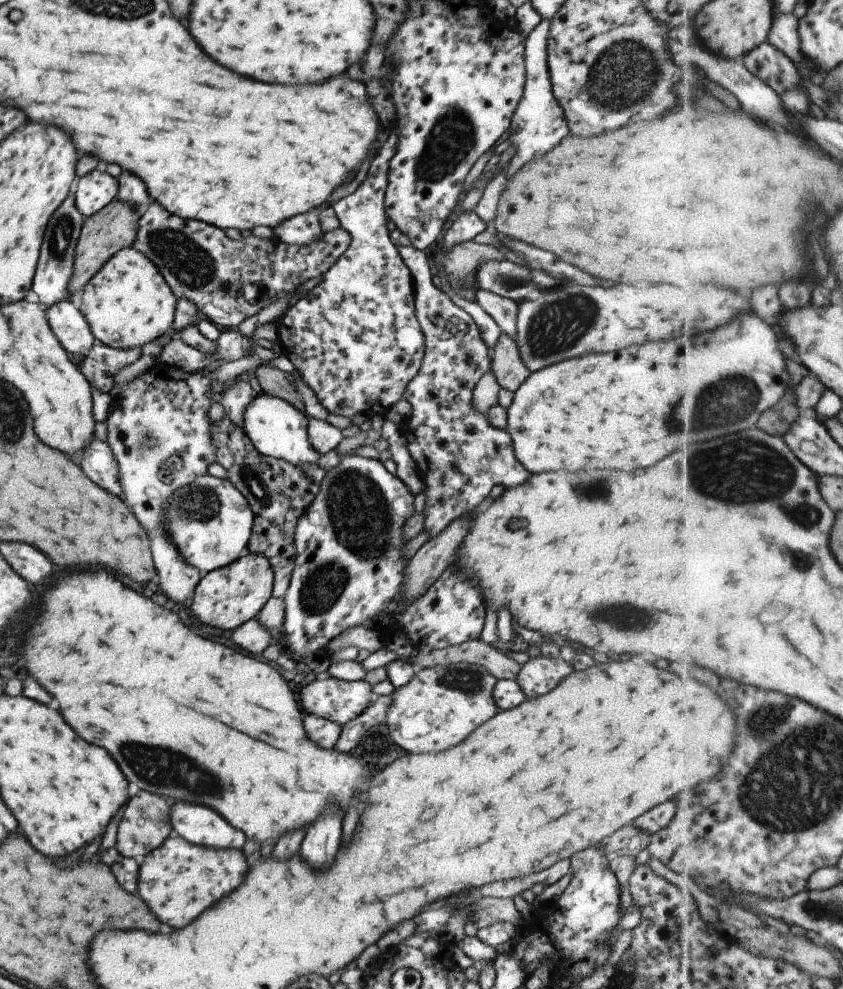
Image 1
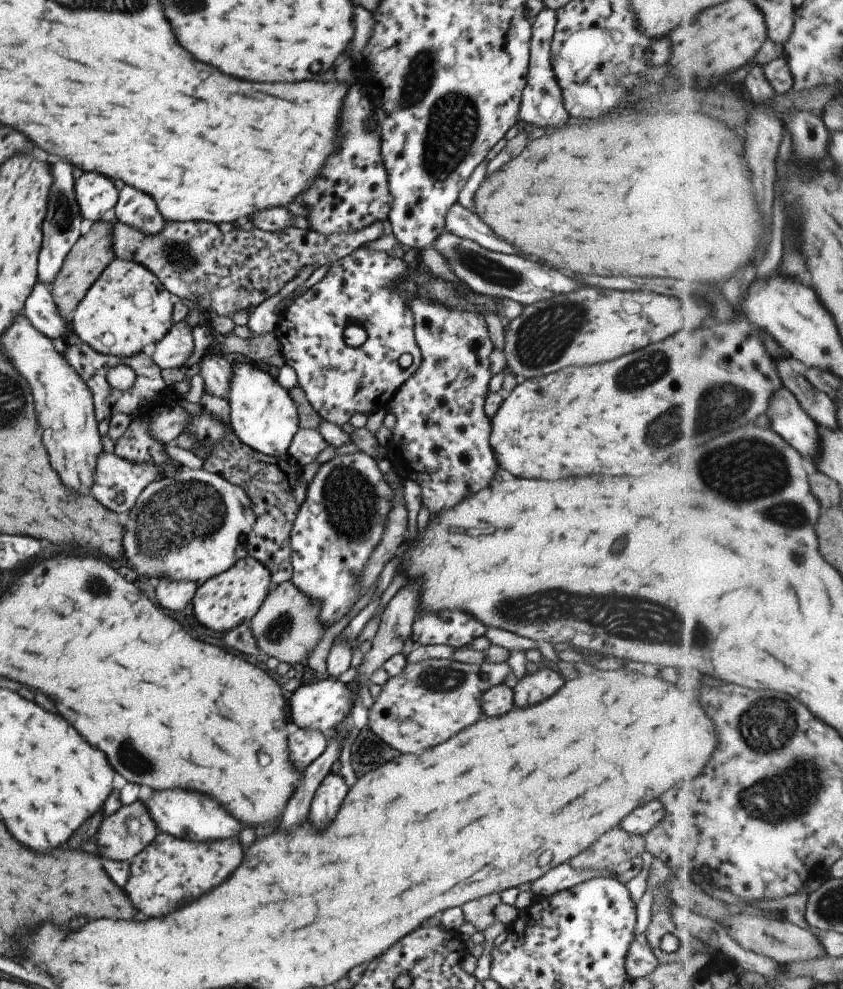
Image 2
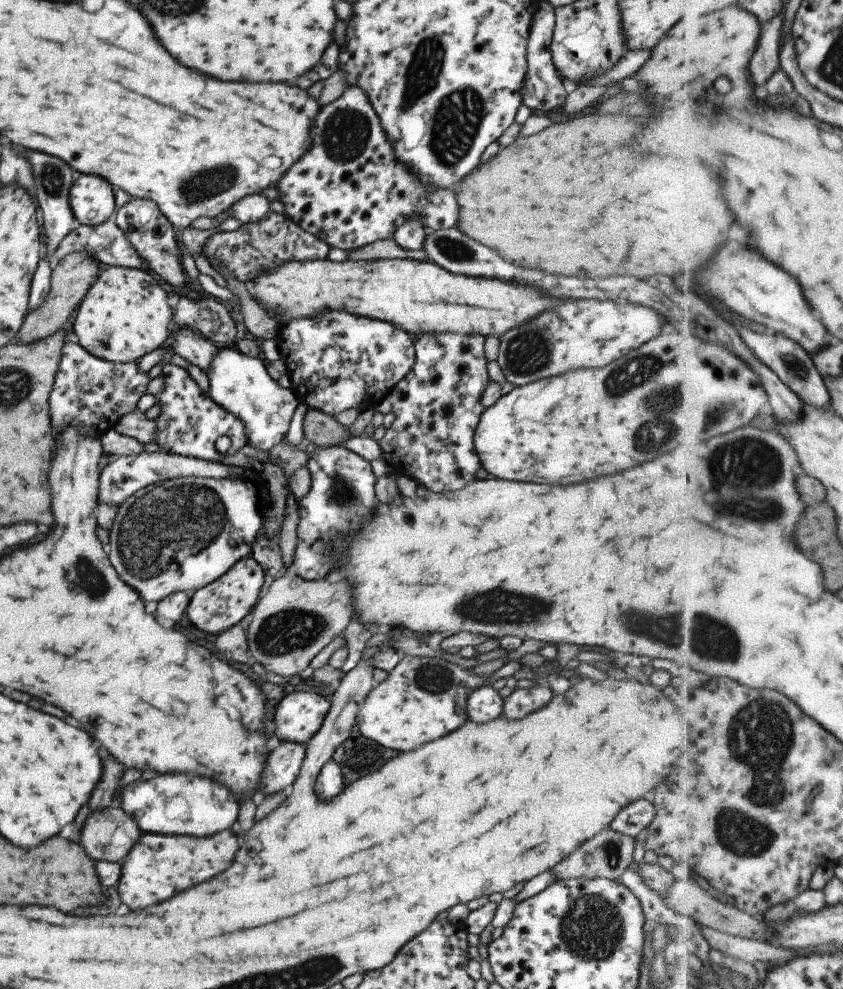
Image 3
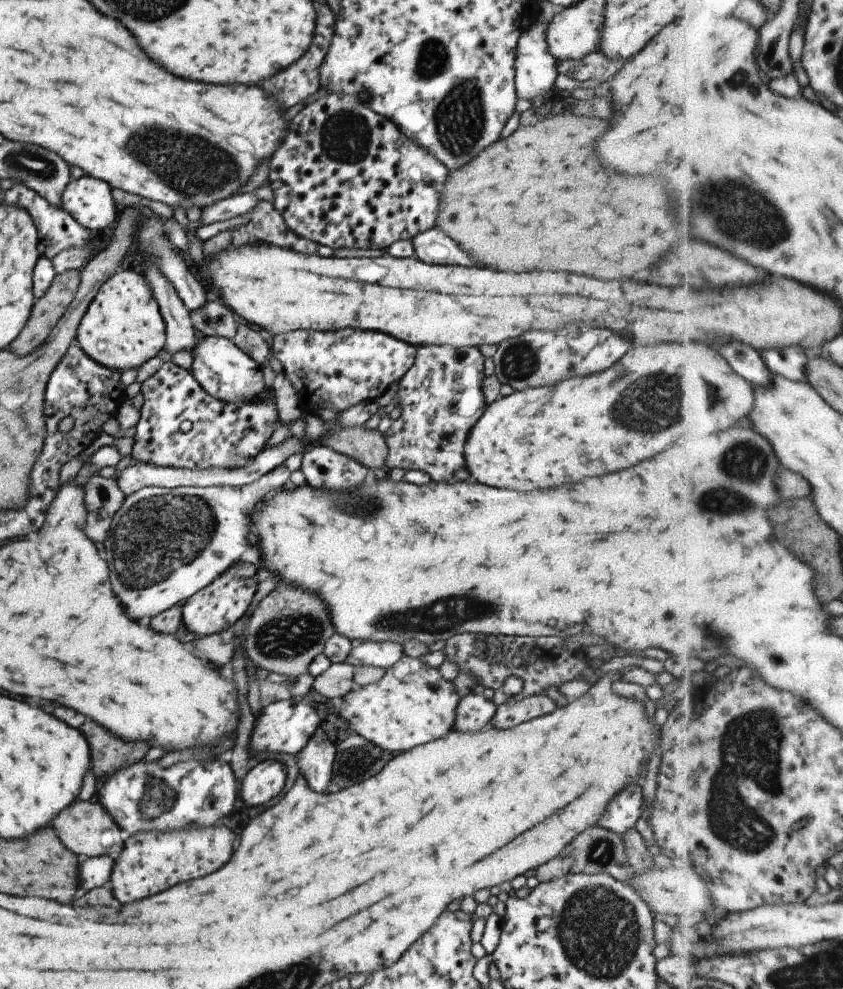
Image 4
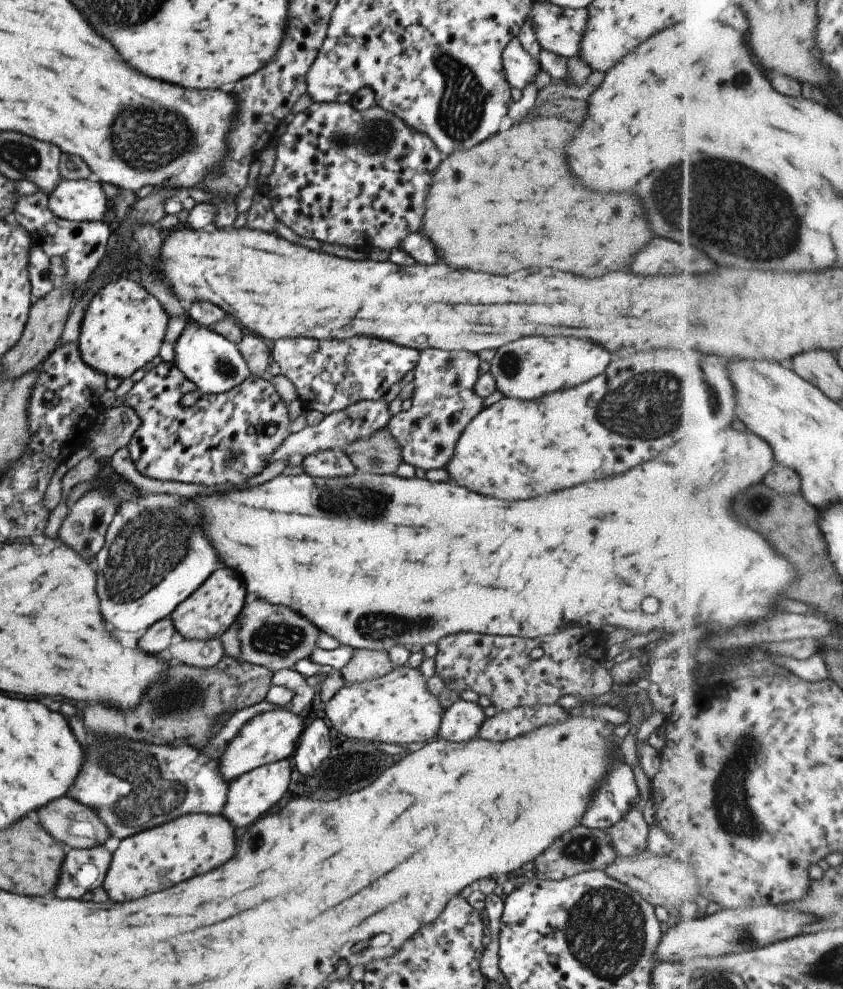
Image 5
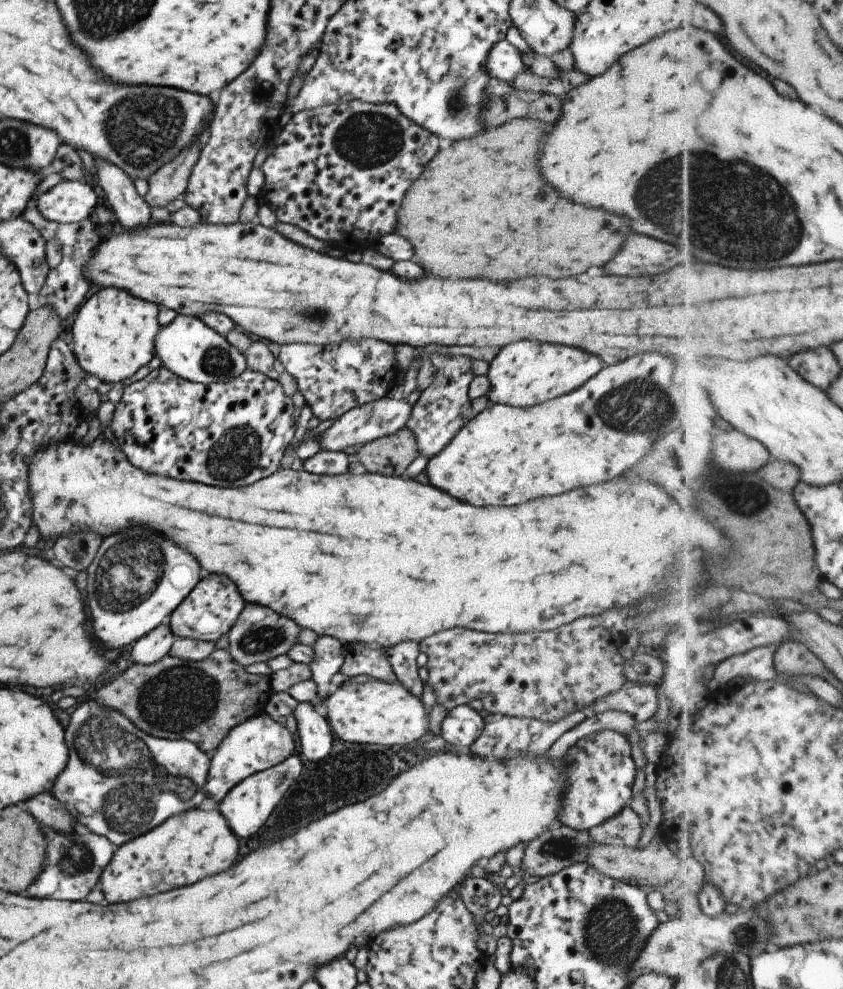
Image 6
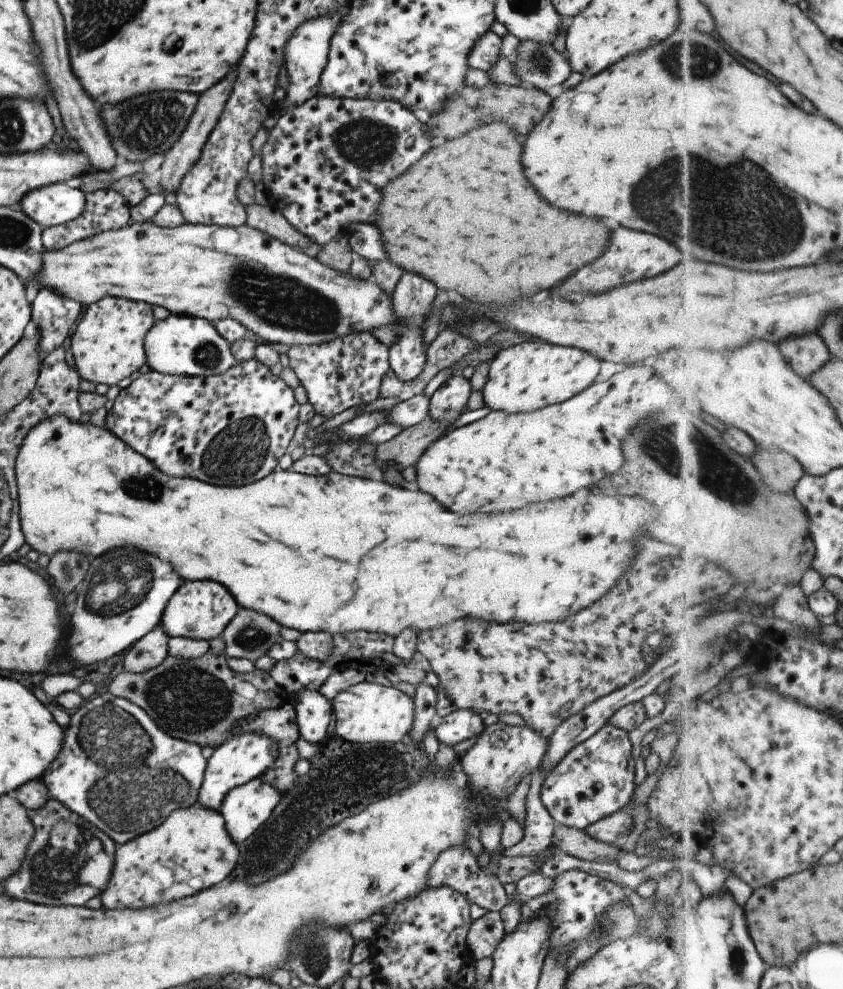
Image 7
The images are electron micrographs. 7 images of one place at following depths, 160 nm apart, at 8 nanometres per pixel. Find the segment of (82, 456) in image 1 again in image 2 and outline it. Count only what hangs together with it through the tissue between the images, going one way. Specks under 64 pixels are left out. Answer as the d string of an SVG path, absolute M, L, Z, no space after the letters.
M102 452L96 460L94 484L90 492L108 511L127 512L145 486L159 479L161 474L160 468L153 463L134 463L113 453Z

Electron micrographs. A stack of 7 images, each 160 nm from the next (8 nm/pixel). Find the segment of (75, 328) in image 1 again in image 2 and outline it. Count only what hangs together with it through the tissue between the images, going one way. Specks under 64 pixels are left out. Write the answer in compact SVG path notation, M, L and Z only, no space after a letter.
M36 281L29 296L24 300L21 314L43 336L59 338L67 341L74 340L69 322L59 316L56 304L53 304L49 286Z

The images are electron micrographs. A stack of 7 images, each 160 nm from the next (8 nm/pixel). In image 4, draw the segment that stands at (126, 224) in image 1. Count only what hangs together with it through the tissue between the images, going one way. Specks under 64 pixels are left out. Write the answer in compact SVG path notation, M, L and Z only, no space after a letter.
M69 269L56 274L43 296L32 304L21 332L9 343L7 350L15 356L24 357L43 344L74 299L79 279L79 270Z

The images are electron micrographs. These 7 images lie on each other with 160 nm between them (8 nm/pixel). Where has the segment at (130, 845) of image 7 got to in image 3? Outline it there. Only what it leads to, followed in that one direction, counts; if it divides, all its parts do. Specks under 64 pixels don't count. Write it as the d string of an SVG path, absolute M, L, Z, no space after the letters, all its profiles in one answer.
M230 829L204 837L141 833L120 862L120 877L115 887L125 906L131 910L145 908L223 872L231 864L235 850L237 838Z

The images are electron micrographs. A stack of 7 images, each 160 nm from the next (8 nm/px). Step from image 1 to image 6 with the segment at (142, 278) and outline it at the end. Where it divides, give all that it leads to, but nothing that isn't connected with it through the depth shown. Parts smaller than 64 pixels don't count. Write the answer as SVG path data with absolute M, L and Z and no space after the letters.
M102 288L86 298L75 311L70 326L69 347L76 363L88 377L104 383L121 382L145 366L154 354L154 336L159 332L156 304L135 298L119 289Z

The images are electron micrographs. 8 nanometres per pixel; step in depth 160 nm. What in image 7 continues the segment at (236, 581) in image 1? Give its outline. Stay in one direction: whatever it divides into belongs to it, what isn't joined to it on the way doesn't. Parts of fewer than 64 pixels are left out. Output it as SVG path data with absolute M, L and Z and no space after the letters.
M182 581L168 598L168 604L163 609L159 624L169 638L189 637L202 641L213 640L223 632L238 608L228 589L215 581Z

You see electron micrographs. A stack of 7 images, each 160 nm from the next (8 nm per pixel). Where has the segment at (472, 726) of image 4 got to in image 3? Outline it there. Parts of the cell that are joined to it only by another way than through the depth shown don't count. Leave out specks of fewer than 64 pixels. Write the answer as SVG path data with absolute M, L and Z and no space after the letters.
M477 687L468 694L465 710L469 721L481 724L502 714L502 698L491 687Z

